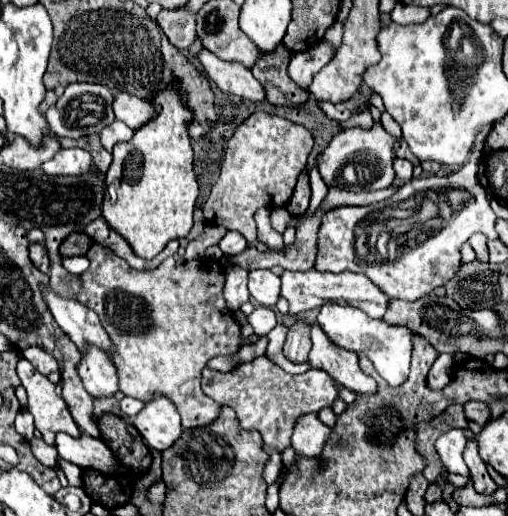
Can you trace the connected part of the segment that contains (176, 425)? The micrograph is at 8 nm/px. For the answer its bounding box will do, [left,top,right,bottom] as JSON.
[132,398,182,450]

